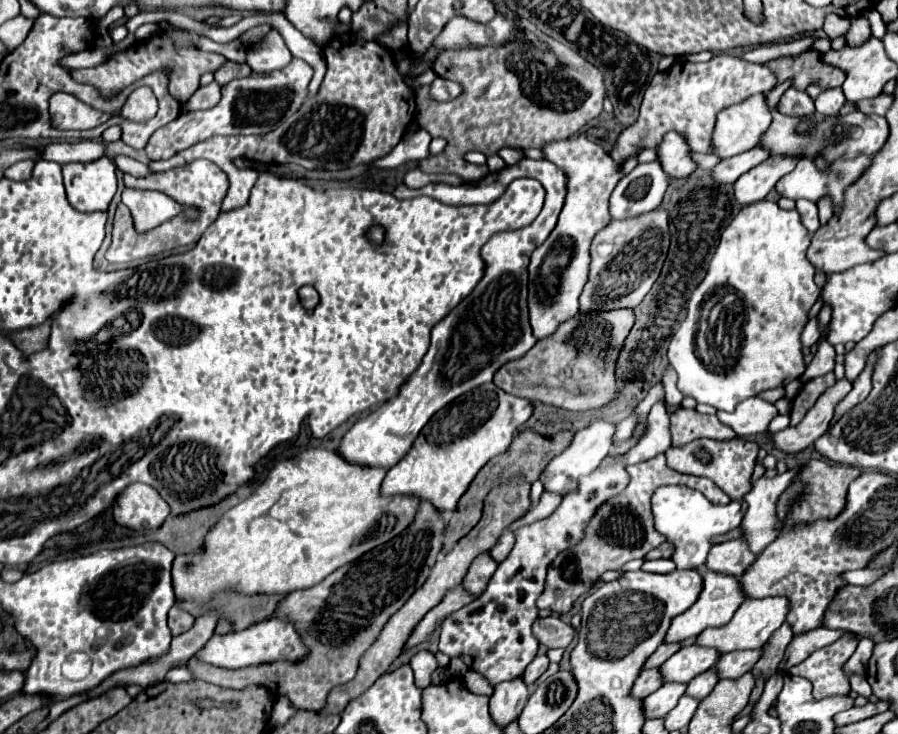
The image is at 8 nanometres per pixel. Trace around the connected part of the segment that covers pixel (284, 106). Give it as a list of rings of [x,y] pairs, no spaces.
[[[294,57],[280,71],[250,73],[244,79],[234,79],[222,87],[222,99],[216,107],[206,111],[182,113],[172,123],[154,131],[146,145],[146,153],[152,161],[158,161],[158,159],[170,159],[172,155],[212,135],[266,135],[300,109],[300,105],[308,97],[310,81],[312,81],[312,67],[298,57]]]

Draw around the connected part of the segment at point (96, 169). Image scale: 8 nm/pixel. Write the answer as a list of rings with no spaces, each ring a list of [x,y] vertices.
[[[108,157],[62,167],[68,201],[82,213],[106,211],[116,193],[116,165]]]

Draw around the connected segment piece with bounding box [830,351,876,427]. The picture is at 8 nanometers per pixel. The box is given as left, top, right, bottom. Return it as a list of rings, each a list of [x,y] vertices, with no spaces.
[[[876,351],[868,357],[868,363],[866,363],[866,369],[862,371],[862,375],[854,381],[854,385],[852,385],[852,391],[836,405],[836,411],[834,411],[834,417],[832,417],[832,421],[830,421],[830,427],[844,415],[844,413],[848,413],[850,409],[854,409],[860,401],[864,401],[866,397],[868,397],[868,393],[870,393],[870,389],[872,389],[872,385],[870,385],[870,375],[872,375],[872,367],[874,367],[874,361],[876,361]]]

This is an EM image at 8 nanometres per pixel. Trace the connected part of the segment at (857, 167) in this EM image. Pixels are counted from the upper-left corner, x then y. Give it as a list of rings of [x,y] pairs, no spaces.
[[[860,155],[860,157],[854,157],[854,159],[836,159],[832,161],[832,165],[828,165],[824,171],[820,171],[812,159],[800,159],[796,169],[788,175],[784,175],[778,183],[776,183],[776,191],[780,197],[788,197],[788,199],[808,199],[808,201],[814,201],[818,203],[822,197],[830,197],[832,199],[832,207],[834,207],[834,213],[838,213],[842,209],[842,201],[844,201],[844,191],[868,169],[872,157],[868,155]]]

